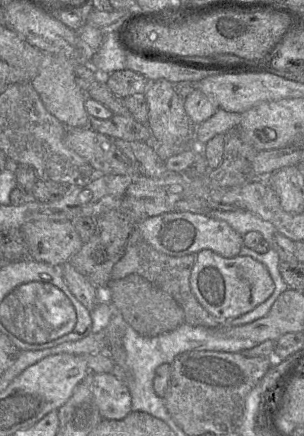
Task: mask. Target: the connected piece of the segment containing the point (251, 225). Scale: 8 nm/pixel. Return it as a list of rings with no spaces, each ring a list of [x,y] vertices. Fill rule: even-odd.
[[[245,209],[234,211],[216,210],[208,213],[207,216],[225,221],[242,236],[250,231],[259,232],[268,242],[270,248],[272,248],[273,239],[278,233],[273,224]]]

